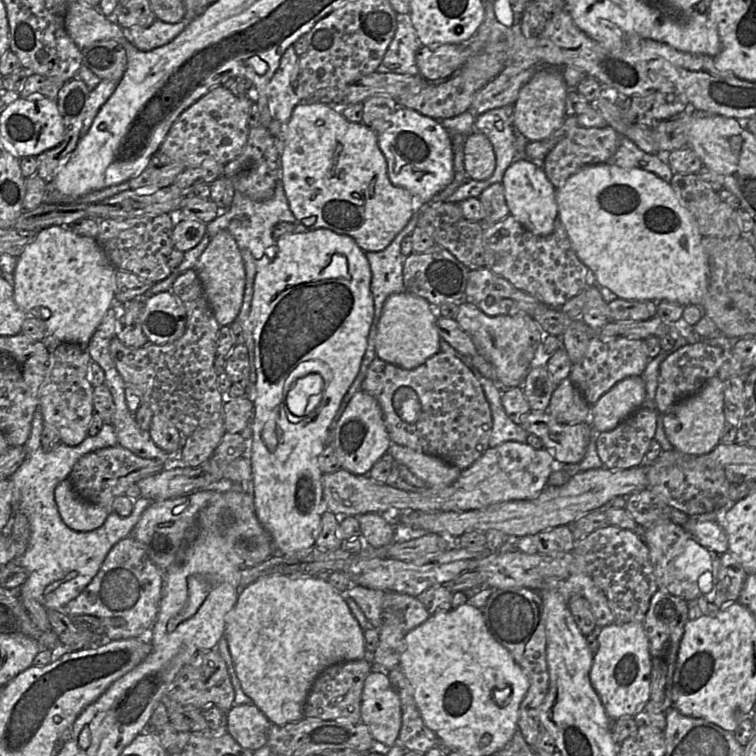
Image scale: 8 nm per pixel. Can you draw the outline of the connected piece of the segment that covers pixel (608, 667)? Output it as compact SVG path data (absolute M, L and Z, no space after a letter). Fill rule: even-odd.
M637 622L613 623L602 628L598 642L590 682L611 720L622 716L634 717L650 701L652 660L644 626Z

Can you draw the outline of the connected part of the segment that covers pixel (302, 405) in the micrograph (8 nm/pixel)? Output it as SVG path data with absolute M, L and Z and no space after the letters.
M317 373L297 379L286 396L287 409L298 417L310 414L322 398L323 382L323 378Z

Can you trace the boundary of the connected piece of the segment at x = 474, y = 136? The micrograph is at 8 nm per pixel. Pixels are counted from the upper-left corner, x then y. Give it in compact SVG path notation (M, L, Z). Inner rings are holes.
M473 130L464 145L464 167L467 176L476 181L491 177L496 167L496 156L489 139Z

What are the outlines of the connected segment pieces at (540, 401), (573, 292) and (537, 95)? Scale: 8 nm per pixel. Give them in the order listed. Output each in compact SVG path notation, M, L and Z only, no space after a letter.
M546 364L530 368L522 383L523 393L531 410L541 412L547 412L555 387Z
M509 214L491 226L484 227L483 247L485 267L548 307L561 308L587 287L588 267L575 254L558 217L553 232L549 236L540 237L529 232Z
M552 67L539 69L519 91L512 119L516 132L529 142L547 139L565 120L565 103L569 91L560 71Z

